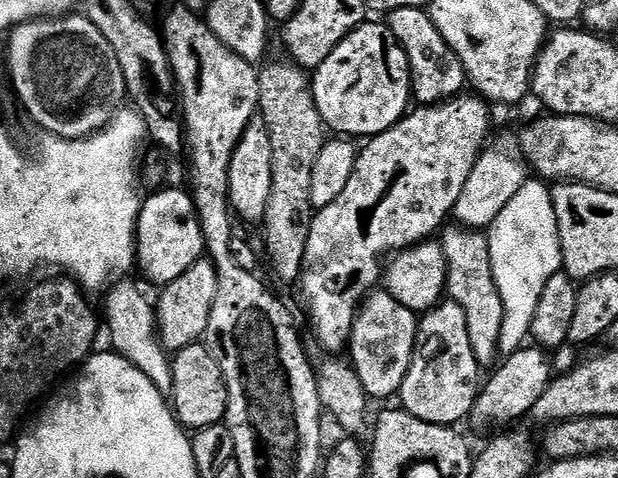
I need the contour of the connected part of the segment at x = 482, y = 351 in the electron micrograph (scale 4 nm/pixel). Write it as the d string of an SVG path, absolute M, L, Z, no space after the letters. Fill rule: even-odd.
M448 225L443 228L438 242L444 250L448 270L446 295L458 305L462 305L462 313L466 315L466 330L470 335L470 349L474 349L474 357L481 365L492 362L495 364L496 355L501 354L500 337L504 310L500 285L494 279L492 244L489 236L480 229Z

